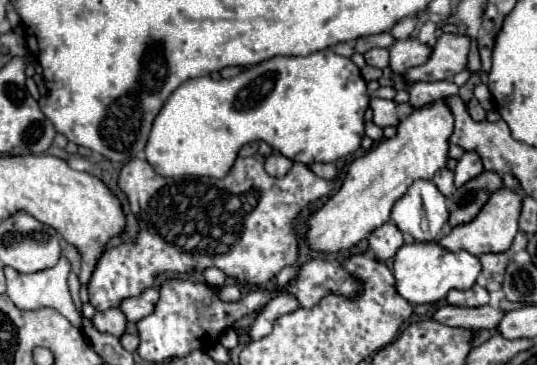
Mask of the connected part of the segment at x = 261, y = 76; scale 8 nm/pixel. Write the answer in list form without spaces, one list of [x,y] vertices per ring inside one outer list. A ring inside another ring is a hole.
[[[332,49],[304,57],[272,57],[232,79],[214,81],[212,77],[198,77],[190,79],[190,83],[182,83],[154,119],[146,143],[146,159],[162,177],[226,177],[242,145],[250,141],[266,141],[272,149],[292,161],[306,165],[312,161],[330,163],[360,147],[368,101],[370,97],[360,69],[348,57],[332,53]]]

